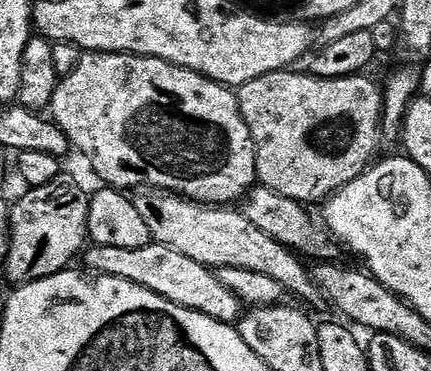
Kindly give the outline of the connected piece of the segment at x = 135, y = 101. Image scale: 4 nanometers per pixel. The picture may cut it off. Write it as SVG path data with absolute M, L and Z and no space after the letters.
M83 53L76 72L72 72L67 78L59 81L54 99L48 107L52 115L52 121L57 124L69 136L70 145L75 151L83 150L88 157L94 158L94 170L103 174L106 178L122 178L116 182L117 189L123 192L134 192L139 188L151 190L165 190L181 194L195 202L205 202L212 206L230 206L239 198L245 199L249 195L256 182L258 169L256 168L256 152L254 141L248 132L248 124L238 107L238 95L229 86L221 86L219 82L213 82L203 74L197 74L195 70L189 70L183 66L174 66L171 62L165 62L159 58L140 58L137 54L96 54Z

